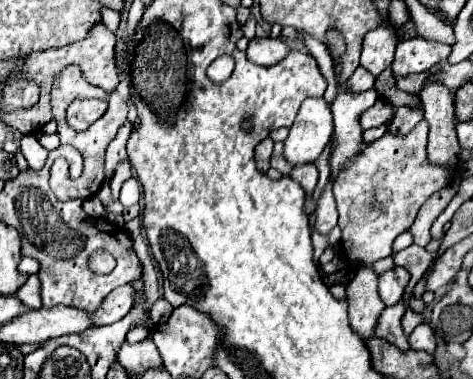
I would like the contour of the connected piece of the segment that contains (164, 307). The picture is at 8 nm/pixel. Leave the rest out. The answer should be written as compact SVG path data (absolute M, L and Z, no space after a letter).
M160 297L160 299L152 305L150 317L152 317L152 321L162 323L162 321L166 321L166 317L170 317L170 313L172 313L172 305L170 305L170 303L166 303L166 301Z

